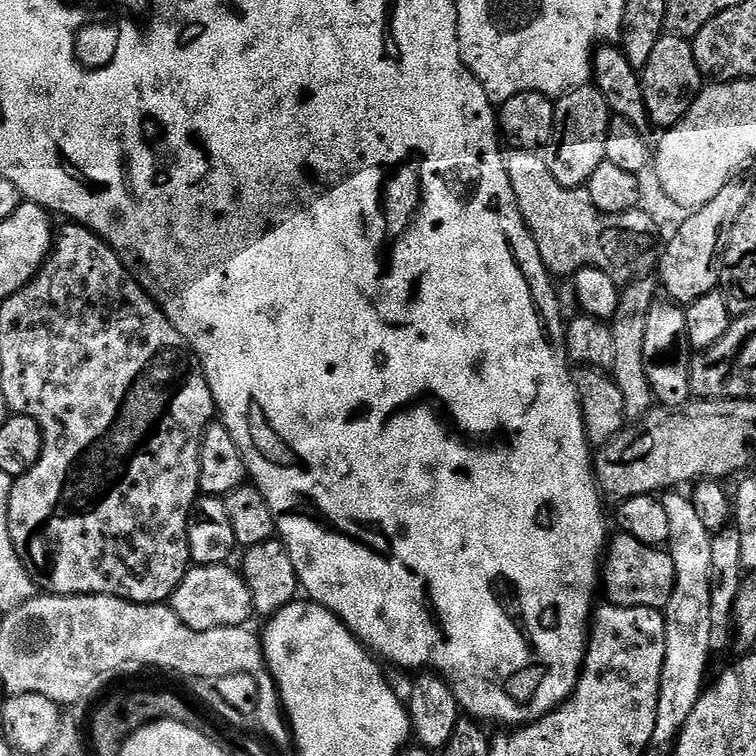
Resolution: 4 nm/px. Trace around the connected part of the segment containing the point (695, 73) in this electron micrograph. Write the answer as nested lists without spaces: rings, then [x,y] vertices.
[[[661,35],[658,46],[650,54],[650,62],[642,70],[642,83],[648,119],[660,130],[674,127],[687,114],[702,91],[702,75],[694,58],[691,43],[685,37]]]

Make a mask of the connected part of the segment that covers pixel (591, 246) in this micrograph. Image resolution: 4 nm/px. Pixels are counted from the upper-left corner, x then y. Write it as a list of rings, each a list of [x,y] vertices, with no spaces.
[[[509,151],[506,163],[510,186],[514,186],[514,194],[522,218],[538,246],[538,254],[542,258],[542,262],[548,267],[549,273],[553,277],[568,276],[568,278],[572,278],[575,277],[578,270],[583,268],[597,268],[610,274],[610,278],[614,278],[617,284],[625,286],[639,277],[647,277],[657,267],[658,237],[656,226],[650,215],[641,210],[622,214],[606,214],[598,211],[592,204],[587,187],[567,188],[559,184],[554,178],[554,174],[550,174],[547,159],[535,152]]]

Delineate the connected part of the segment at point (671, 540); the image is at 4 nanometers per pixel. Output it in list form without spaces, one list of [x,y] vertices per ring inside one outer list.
[[[680,490],[669,491],[662,500],[670,520],[666,548],[674,562],[676,582],[670,602],[662,609],[666,626],[666,658],[658,694],[658,718],[654,722],[652,735],[653,749],[671,749],[686,726],[686,718],[690,718],[694,706],[698,706],[698,698],[705,692],[709,679],[708,659],[712,656],[714,643],[710,622],[710,546],[713,533],[702,526],[698,510],[691,499],[682,493]]]

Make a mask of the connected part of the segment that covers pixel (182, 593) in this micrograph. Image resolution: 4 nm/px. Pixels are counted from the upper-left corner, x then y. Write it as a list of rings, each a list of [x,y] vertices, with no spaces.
[[[198,564],[189,567],[182,582],[174,590],[170,601],[173,614],[190,630],[215,628],[243,628],[254,616],[252,595],[248,583],[239,571],[228,564]]]

